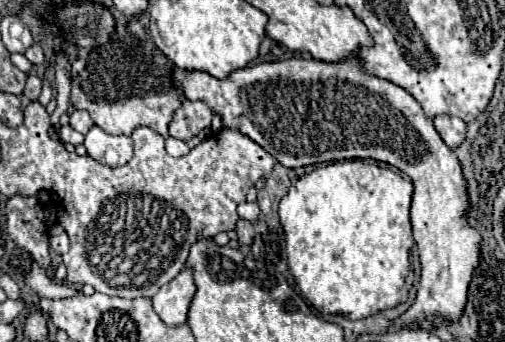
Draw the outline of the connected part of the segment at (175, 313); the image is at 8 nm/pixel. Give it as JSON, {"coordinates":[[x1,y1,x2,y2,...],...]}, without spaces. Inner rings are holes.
{"coordinates":[[183,268,169,284,165,284,153,296,153,310,169,326,185,324,195,292,197,292,197,288,195,288,195,280,193,280,193,270]]}

